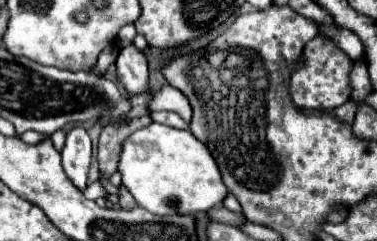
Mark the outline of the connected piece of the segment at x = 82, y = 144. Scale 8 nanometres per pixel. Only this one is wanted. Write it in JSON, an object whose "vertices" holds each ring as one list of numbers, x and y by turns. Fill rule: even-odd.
{"vertices":[[73,128,67,132,65,146,63,146,63,170,69,180,85,192,87,188,87,172,91,162,91,140,85,128]]}

